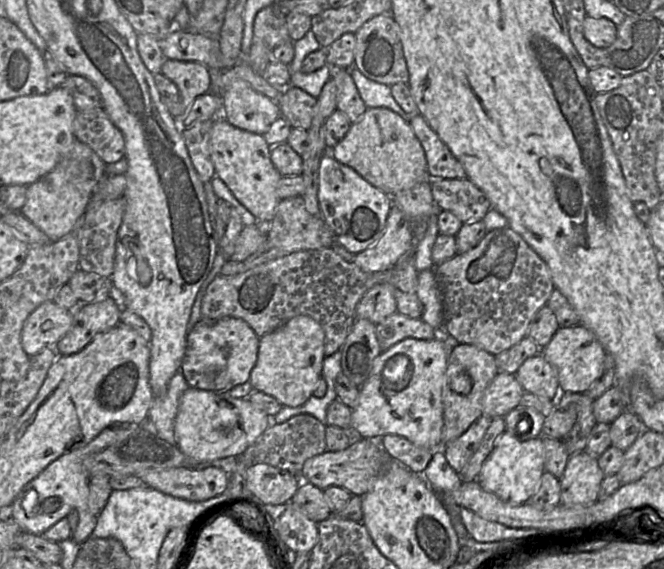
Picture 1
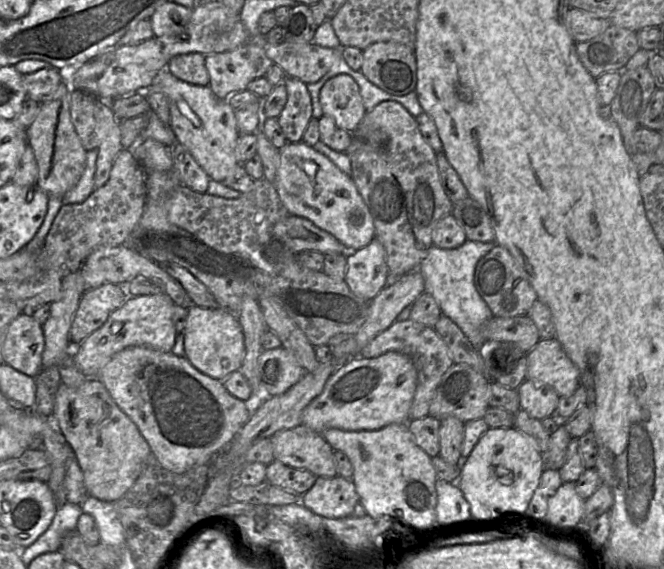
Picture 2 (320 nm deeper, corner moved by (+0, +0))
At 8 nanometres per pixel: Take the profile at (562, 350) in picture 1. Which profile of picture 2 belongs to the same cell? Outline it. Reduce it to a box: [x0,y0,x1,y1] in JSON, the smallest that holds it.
[527,338,580,397]

